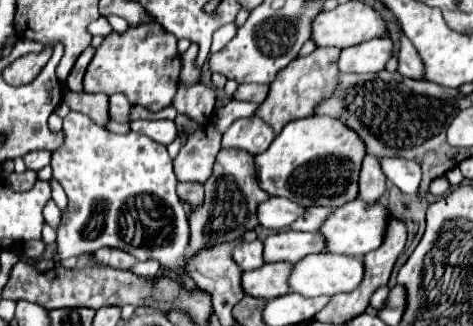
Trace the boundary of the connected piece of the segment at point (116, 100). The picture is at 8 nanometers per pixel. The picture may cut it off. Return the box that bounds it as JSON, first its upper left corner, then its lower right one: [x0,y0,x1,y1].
[110,95,132,123]

